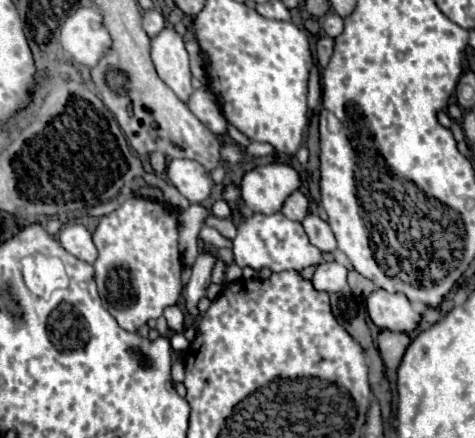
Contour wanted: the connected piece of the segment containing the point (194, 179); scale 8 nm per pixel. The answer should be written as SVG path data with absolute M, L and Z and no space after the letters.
M174 158L166 166L166 174L170 182L178 188L178 192L186 196L192 204L200 204L210 196L212 190L210 172L196 160Z

